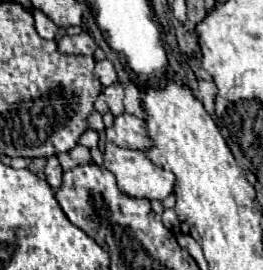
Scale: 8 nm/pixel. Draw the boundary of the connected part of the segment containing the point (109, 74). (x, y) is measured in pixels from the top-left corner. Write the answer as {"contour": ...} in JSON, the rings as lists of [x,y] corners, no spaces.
{"contour":[[[101,60],[95,64],[95,76],[103,86],[111,86],[117,82],[117,72],[109,60]]]}

